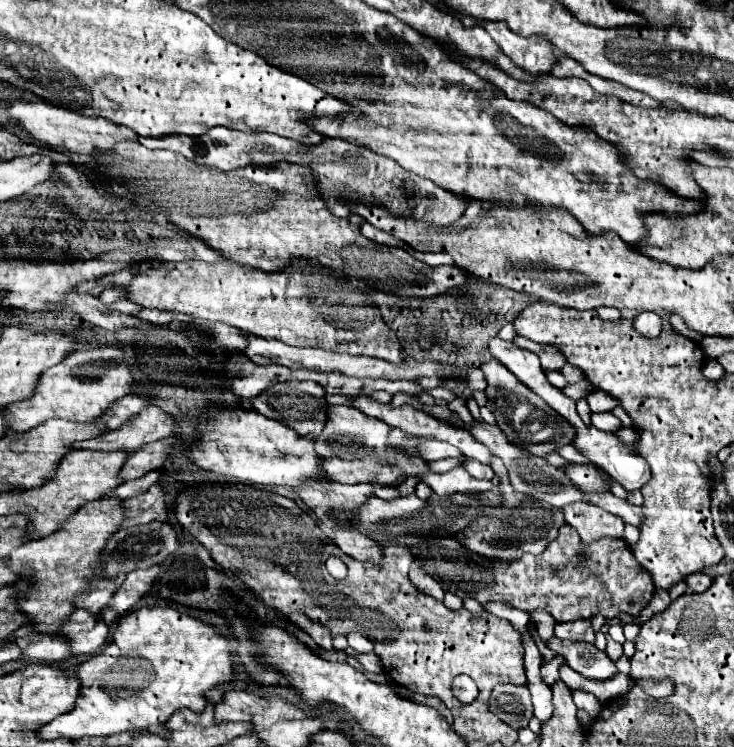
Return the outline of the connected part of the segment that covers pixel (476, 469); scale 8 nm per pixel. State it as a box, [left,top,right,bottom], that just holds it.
[462,459,494,479]

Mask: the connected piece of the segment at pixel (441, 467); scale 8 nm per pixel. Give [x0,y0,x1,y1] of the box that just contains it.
[428,459,460,473]

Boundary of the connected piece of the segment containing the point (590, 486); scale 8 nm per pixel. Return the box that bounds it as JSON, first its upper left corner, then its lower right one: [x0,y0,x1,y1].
[566,463,610,495]

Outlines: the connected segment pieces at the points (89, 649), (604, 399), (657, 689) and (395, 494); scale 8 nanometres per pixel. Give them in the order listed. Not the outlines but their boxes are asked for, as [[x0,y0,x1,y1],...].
[[58,609,108,655],[586,389,620,412],[644,679,672,699],[376,485,400,501]]

